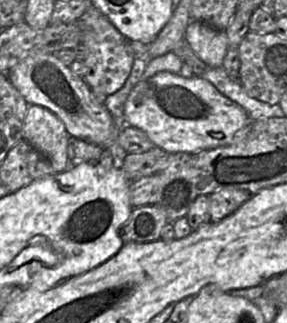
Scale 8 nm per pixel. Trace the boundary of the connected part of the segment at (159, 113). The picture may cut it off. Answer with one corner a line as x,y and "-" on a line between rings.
159,72
140,81
130,92
124,106
127,124
143,131
156,147
169,154
196,153
234,143
235,136
251,123
246,111
222,95
202,77
184,78
180,74

